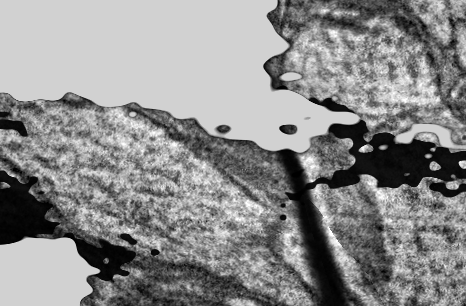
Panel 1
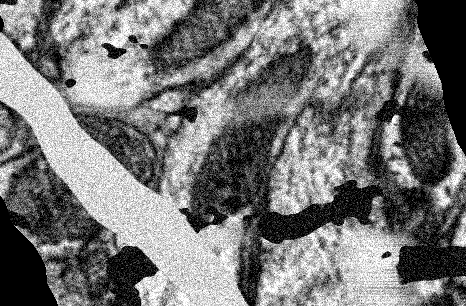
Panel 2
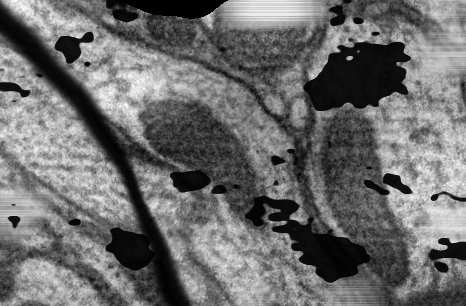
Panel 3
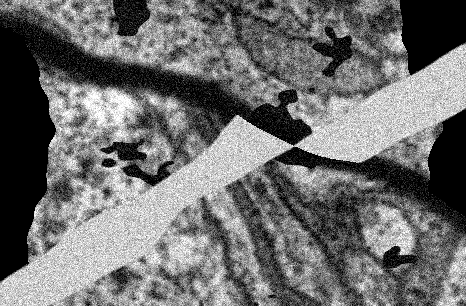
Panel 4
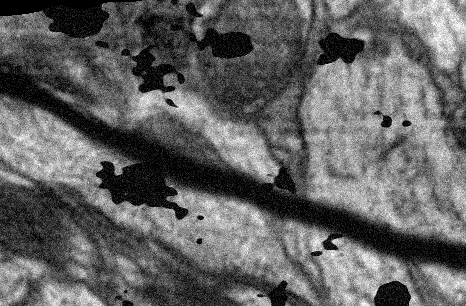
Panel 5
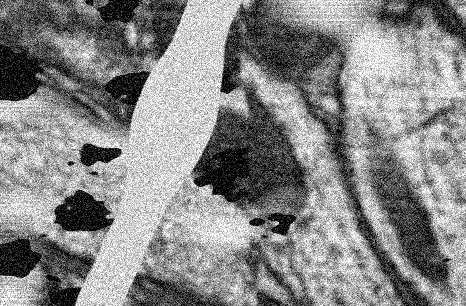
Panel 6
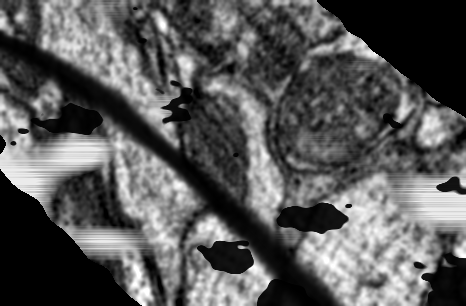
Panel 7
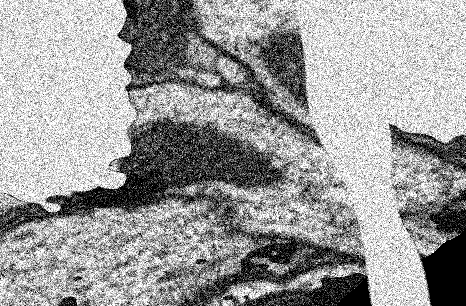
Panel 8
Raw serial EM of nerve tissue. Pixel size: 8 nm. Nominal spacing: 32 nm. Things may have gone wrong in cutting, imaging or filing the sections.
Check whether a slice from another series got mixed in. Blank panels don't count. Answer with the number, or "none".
4

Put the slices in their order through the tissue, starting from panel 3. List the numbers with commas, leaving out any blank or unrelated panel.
3, 8, 2, 1, 6, 5, 7

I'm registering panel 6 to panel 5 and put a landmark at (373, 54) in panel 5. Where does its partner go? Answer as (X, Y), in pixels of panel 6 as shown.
(407, 27)

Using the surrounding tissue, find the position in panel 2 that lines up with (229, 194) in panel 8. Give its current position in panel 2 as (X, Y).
(299, 107)

